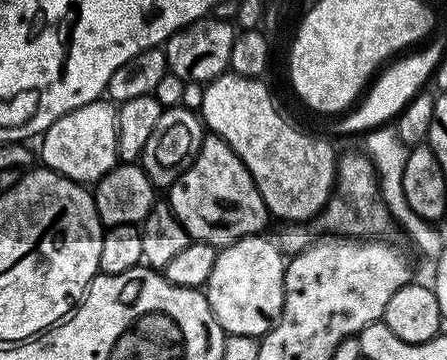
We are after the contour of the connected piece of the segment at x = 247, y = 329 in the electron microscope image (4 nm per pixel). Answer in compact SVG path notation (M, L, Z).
M262 233L249 235L221 248L216 257L216 265L212 265L212 273L208 273L204 294L216 321L227 336L239 335L240 337L258 339L270 332L272 325L282 312L287 260L277 242L273 238L265 239L266 237Z

